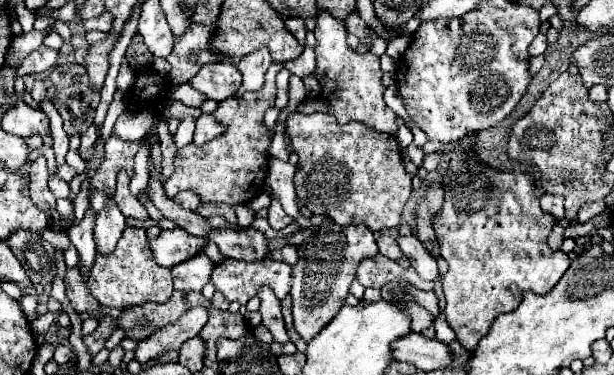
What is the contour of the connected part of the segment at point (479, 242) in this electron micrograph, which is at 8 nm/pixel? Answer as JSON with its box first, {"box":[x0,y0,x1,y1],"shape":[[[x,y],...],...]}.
{"box":[436,136,570,352],"shape":[[[464,136],[454,150],[444,152],[444,162],[448,162],[448,170],[444,174],[446,200],[436,218],[436,238],[442,258],[448,262],[448,274],[442,280],[446,296],[444,316],[450,328],[456,332],[456,340],[468,352],[476,350],[480,338],[488,334],[498,314],[512,312],[522,302],[524,292],[550,292],[570,266],[568,254],[562,250],[552,250],[546,242],[548,234],[552,232],[554,218],[542,212],[532,188],[532,178],[516,172],[490,172],[490,168],[474,164],[474,158],[468,154],[472,144],[474,138]]]}

